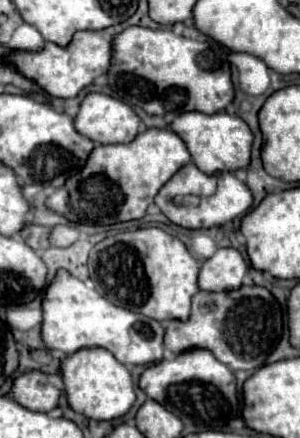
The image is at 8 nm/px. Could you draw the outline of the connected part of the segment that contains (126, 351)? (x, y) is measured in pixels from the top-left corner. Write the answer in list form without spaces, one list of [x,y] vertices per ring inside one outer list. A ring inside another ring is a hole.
[[[59,270],[55,282],[47,288],[41,336],[47,348],[59,350],[65,356],[75,354],[81,348],[105,348],[125,366],[157,364],[163,360],[165,350],[165,328],[161,322],[111,304],[97,290],[65,270]]]

